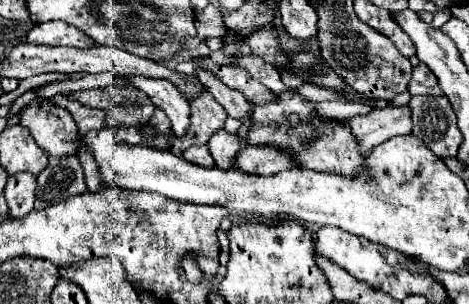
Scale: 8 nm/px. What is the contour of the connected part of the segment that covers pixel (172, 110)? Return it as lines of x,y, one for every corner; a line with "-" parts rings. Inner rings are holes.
129,77
129,81
141,89
143,93
149,95
151,103
157,105
167,113
167,117
173,123
173,133
177,137
183,137
187,133
187,127
191,125
191,107
171,83
163,83
163,79
139,79
139,77

